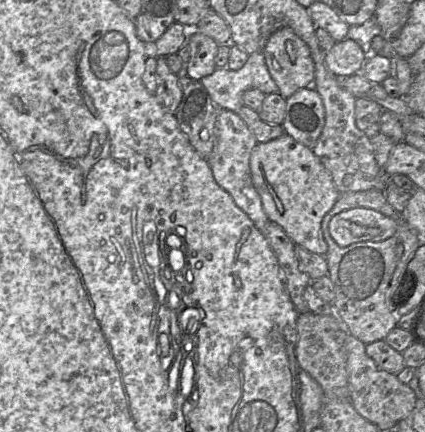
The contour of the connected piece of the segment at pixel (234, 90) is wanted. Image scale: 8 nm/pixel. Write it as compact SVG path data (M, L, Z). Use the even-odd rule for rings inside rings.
M263 52L250 54L245 65L238 70L216 68L211 75L203 77L200 83L218 108L235 113L243 106L242 96L247 90L258 89L266 95L279 92Z

